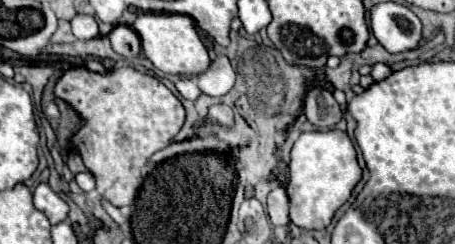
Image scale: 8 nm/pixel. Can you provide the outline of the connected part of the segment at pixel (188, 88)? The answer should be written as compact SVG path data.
M181 77L181 79L175 83L175 87L177 87L177 91L179 91L185 99L191 99L191 101L195 101L195 99L201 95L197 83L195 83L193 79L189 79L189 77Z

